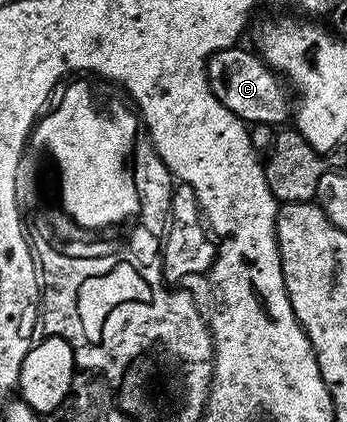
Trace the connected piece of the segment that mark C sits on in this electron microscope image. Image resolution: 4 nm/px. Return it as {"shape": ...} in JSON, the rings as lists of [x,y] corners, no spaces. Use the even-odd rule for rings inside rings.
{"shape":[[[242,45],[227,46],[207,59],[207,79],[211,90],[242,122],[279,128],[292,117],[293,98],[284,79],[276,74],[254,49],[242,50]]]}

